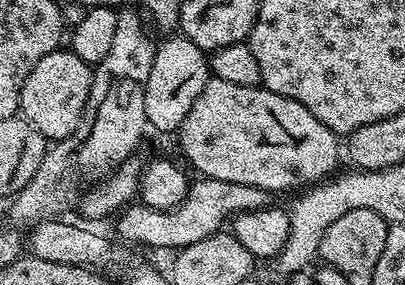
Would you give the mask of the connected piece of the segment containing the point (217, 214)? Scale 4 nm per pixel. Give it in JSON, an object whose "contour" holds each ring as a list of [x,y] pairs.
{"contour":[[[196,177],[188,185],[185,200],[172,210],[154,210],[142,204],[131,204],[118,215],[118,237],[124,243],[139,246],[156,246],[159,250],[178,252],[184,246],[197,244],[209,236],[220,233],[238,214],[257,212],[272,205],[272,191],[265,188],[253,188],[253,184],[229,184],[229,180],[213,180]]]}

